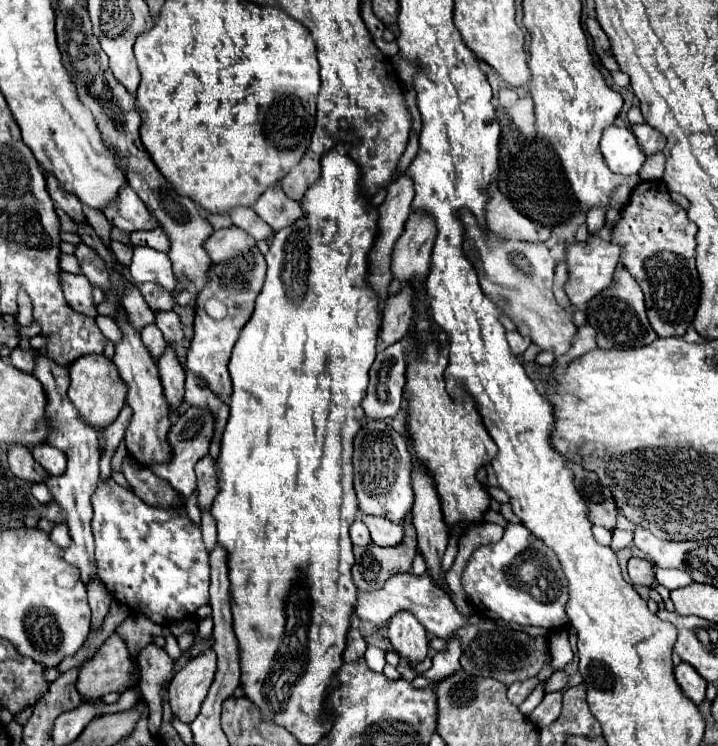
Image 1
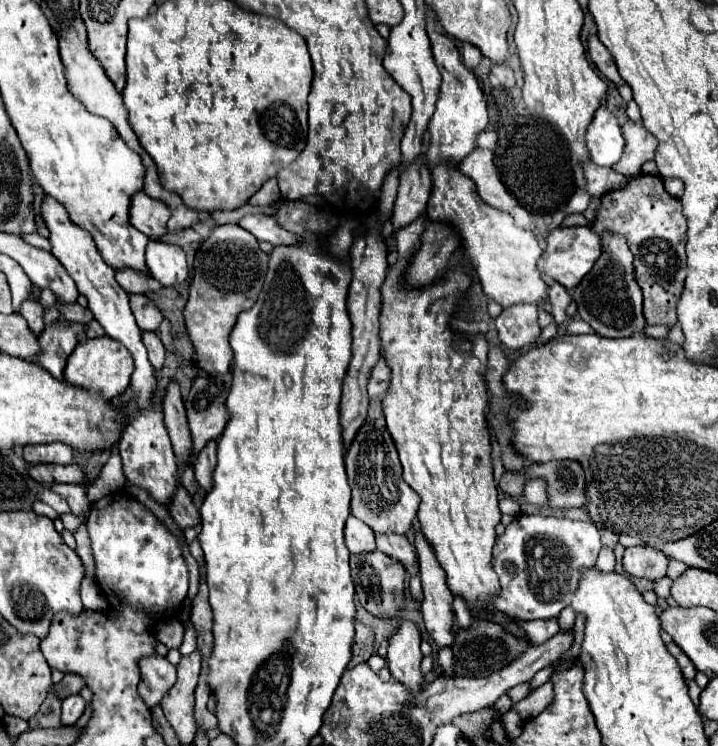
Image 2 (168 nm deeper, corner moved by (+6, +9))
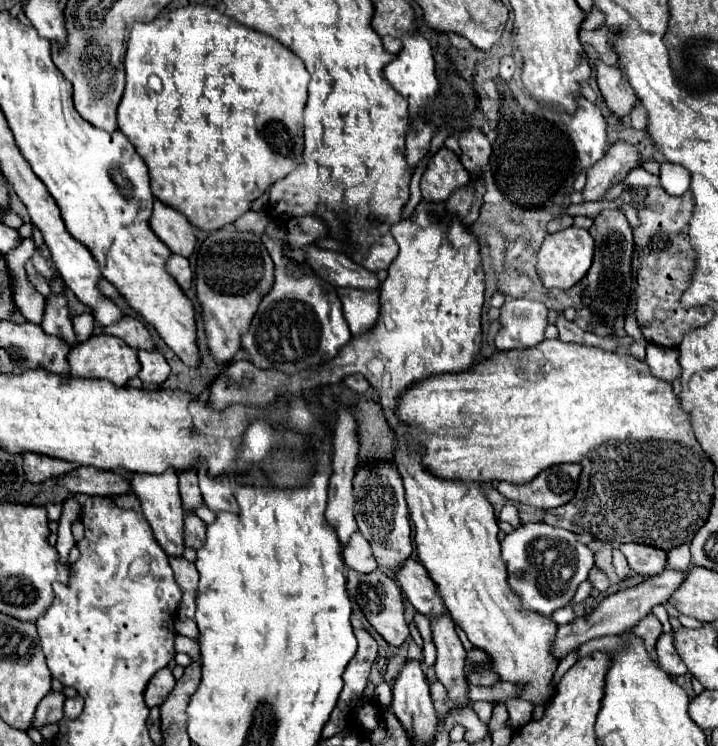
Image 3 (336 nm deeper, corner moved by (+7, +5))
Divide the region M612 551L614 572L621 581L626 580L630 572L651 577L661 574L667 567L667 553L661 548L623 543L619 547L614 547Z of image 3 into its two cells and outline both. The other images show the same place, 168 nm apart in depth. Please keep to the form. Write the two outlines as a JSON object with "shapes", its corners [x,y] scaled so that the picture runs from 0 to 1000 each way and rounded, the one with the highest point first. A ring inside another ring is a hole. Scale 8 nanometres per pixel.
{"shapes":[[[[868,728],[861,735],[870,744],[879,769],[907,773],[921,769],[929,760],[929,741],[921,735],[883,728]]],[[[855,733],[854,739],[854,760],[857,760],[858,772],[865,776],[865,779],[872,777],[876,773],[876,760],[873,749],[870,749],[870,744],[866,743],[865,737],[861,733]]]]}

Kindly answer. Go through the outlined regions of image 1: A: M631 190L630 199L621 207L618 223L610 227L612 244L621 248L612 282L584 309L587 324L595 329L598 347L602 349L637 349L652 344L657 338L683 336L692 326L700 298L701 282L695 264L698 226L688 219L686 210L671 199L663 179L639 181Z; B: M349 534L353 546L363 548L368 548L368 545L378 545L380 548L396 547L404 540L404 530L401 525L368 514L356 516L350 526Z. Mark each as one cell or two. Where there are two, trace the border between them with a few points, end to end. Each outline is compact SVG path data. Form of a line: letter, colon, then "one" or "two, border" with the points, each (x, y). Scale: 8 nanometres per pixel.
A: two, border (619, 263), (621, 262), (625, 266), (641, 289), (649, 325), (658, 337)
B: two, border (360, 515), (361, 520), (369, 530), (373, 544)

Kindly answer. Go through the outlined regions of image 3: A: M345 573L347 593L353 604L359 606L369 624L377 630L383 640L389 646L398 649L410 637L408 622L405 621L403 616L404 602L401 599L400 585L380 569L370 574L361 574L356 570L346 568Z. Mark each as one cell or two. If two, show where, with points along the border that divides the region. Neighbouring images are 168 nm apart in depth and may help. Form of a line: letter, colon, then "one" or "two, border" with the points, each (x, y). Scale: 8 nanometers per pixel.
A: one

